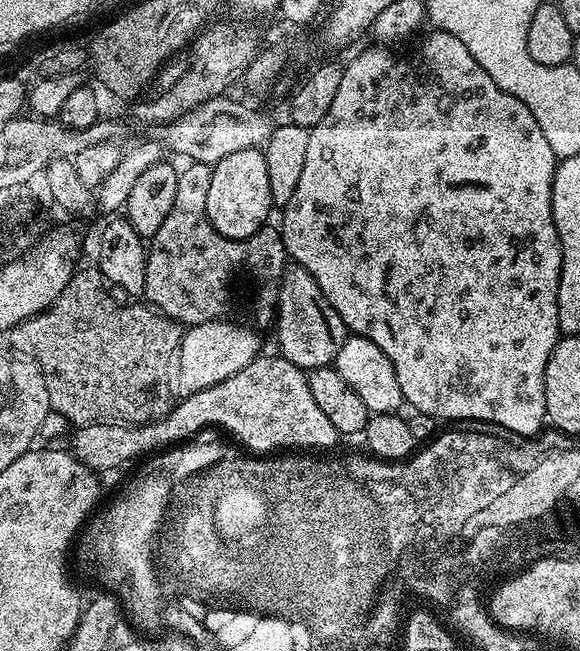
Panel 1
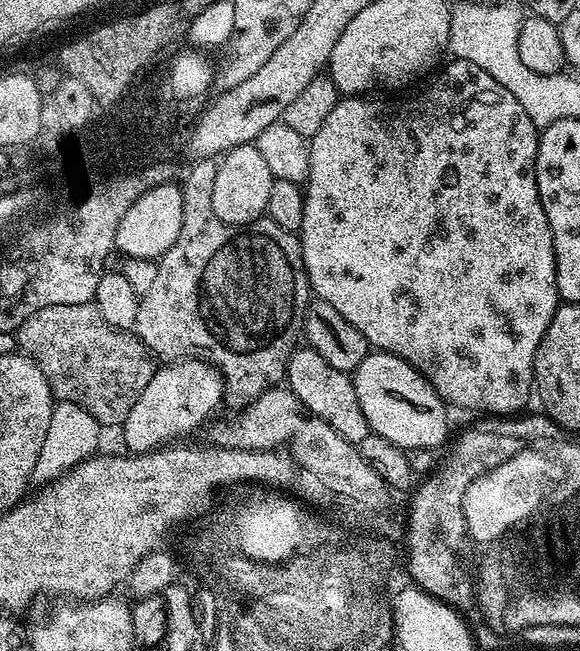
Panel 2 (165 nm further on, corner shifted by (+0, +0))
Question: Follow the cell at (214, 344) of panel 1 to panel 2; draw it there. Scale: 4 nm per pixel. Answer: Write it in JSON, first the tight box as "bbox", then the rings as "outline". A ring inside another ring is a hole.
{"bbox":[122,358,224,454],"outline":[[[185,358],[165,363],[160,367],[153,371],[150,382],[146,382],[146,390],[142,390],[138,402],[134,402],[134,406],[130,406],[130,414],[126,414],[124,419],[122,431],[124,431],[124,444],[128,447],[125,449],[129,453],[147,454],[157,451],[169,442],[179,441],[176,440],[179,436],[194,431],[216,407],[221,407],[224,399],[224,377],[213,364],[208,364],[204,360]]]}

